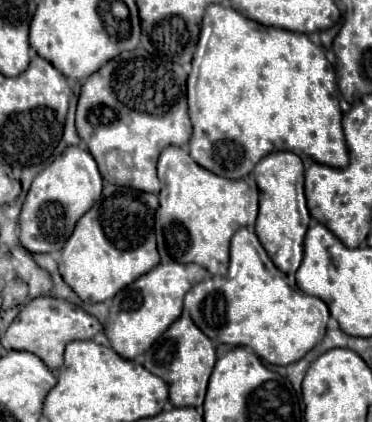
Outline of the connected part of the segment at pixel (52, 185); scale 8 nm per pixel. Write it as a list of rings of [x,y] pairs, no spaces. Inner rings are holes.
[[[69,146],[55,158],[31,184],[21,208],[21,244],[29,252],[55,252],[61,250],[77,220],[102,198],[103,178],[97,170],[93,156],[79,148]]]

